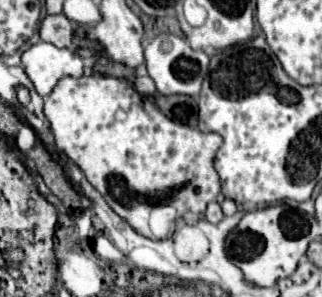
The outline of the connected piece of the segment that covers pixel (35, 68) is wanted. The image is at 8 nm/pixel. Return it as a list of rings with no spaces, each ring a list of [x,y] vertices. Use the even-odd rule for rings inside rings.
[[[38,42],[38,44],[30,46],[22,54],[22,64],[26,66],[26,74],[32,80],[34,88],[36,88],[36,92],[40,96],[48,96],[54,90],[58,80],[62,80],[66,76],[80,78],[84,74],[84,62],[82,62],[82,58],[72,48],[58,48],[58,46],[48,44],[48,42]]]

